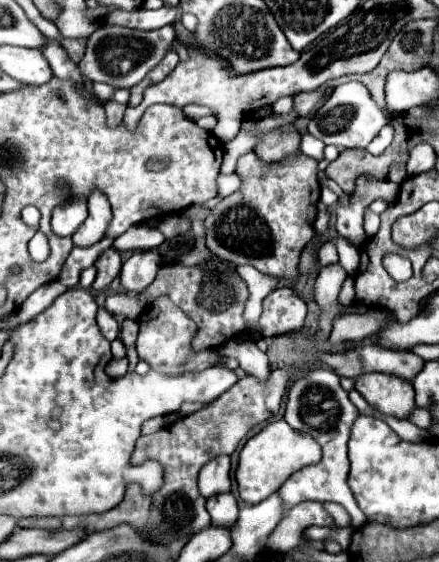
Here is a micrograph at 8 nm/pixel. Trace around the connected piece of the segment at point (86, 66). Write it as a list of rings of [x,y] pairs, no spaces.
[[[101,25],[97,31],[93,31],[89,35],[85,55],[79,61],[79,69],[91,81],[109,83],[113,89],[131,89],[153,67],[157,67],[161,63],[161,59],[171,49],[173,37],[175,37],[173,25],[165,25],[157,31],[137,31],[137,29]]]

